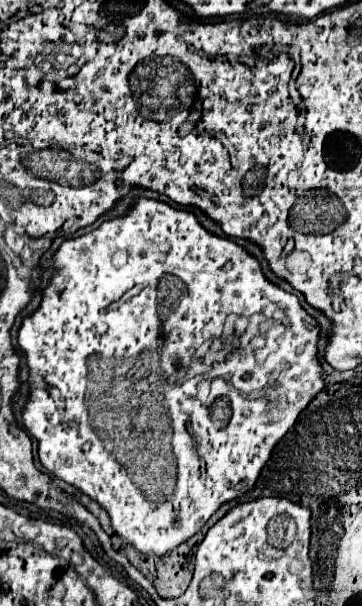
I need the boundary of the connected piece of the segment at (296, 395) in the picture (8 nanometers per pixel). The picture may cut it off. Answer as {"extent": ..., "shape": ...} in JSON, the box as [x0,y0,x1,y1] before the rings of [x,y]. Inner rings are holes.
{"extent":[18,196,326,556],"shape":[[[136,196],[134,204],[124,216],[110,218],[102,222],[96,230],[82,234],[78,238],[64,240],[60,248],[52,254],[52,280],[42,290],[40,306],[34,314],[26,316],[22,320],[22,326],[18,330],[18,348],[26,356],[26,364],[30,370],[30,392],[28,400],[22,408],[22,422],[30,436],[38,440],[38,452],[40,452],[40,464],[54,474],[56,478],[64,480],[66,484],[78,488],[92,500],[96,500],[110,516],[112,530],[116,536],[120,536],[124,542],[132,544],[142,554],[154,554],[154,556],[166,556],[172,554],[180,544],[184,544],[190,536],[198,534],[202,526],[210,520],[210,516],[226,502],[236,500],[244,496],[258,480],[258,474],[262,472],[262,466],[270,460],[274,444],[278,444],[296,424],[300,412],[326,388],[324,384],[324,372],[322,364],[318,360],[318,340],[320,340],[320,324],[314,316],[310,316],[298,298],[290,292],[284,292],[276,282],[270,282],[264,276],[264,270],[256,256],[252,256],[244,246],[236,244],[230,238],[216,236],[208,232],[190,210],[174,208],[162,200]],[[278,308],[286,310],[292,328],[278,338],[278,350],[266,358],[262,366],[256,364],[252,352],[238,350],[232,356],[228,356],[224,362],[218,362],[212,366],[210,372],[200,374],[192,380],[186,380],[186,374],[190,370],[190,364],[194,360],[194,354],[198,346],[202,346],[208,340],[216,340],[222,332],[224,320],[232,312],[276,312]],[[38,374],[46,380],[48,386],[38,386]]]}

